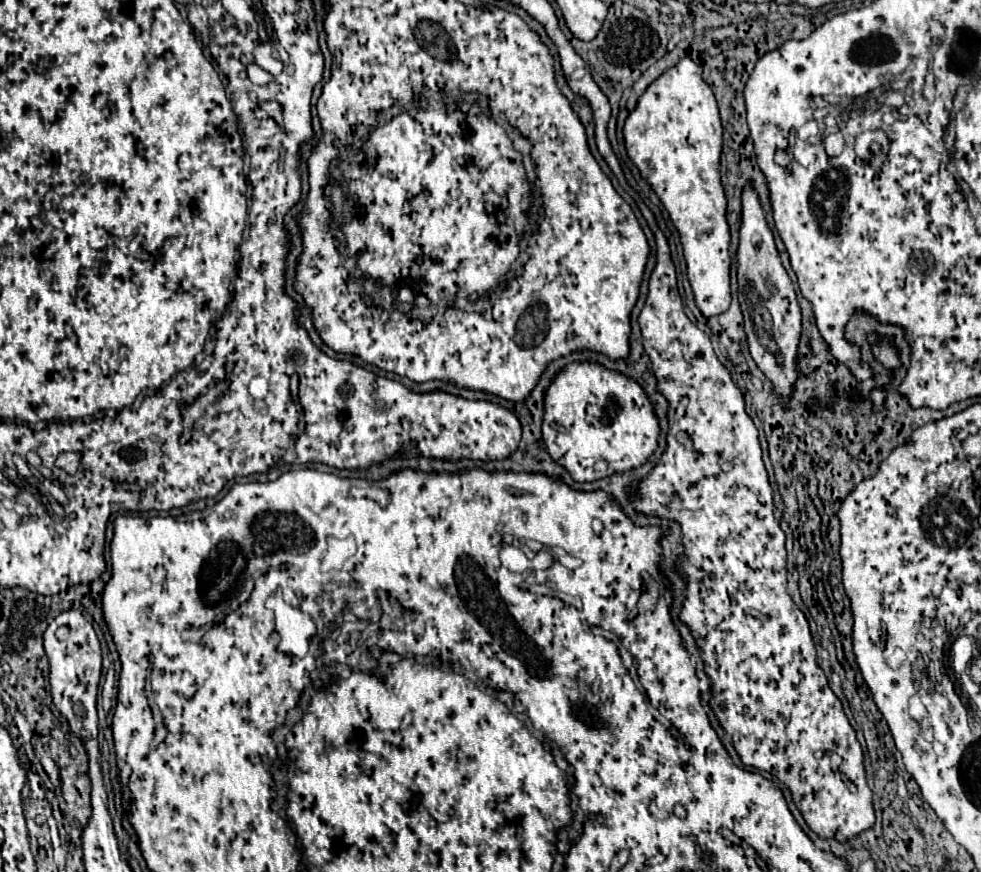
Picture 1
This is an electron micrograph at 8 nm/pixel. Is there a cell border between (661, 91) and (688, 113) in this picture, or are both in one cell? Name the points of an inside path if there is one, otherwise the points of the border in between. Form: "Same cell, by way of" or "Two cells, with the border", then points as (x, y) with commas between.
Same cell, by way of (672, 103)

